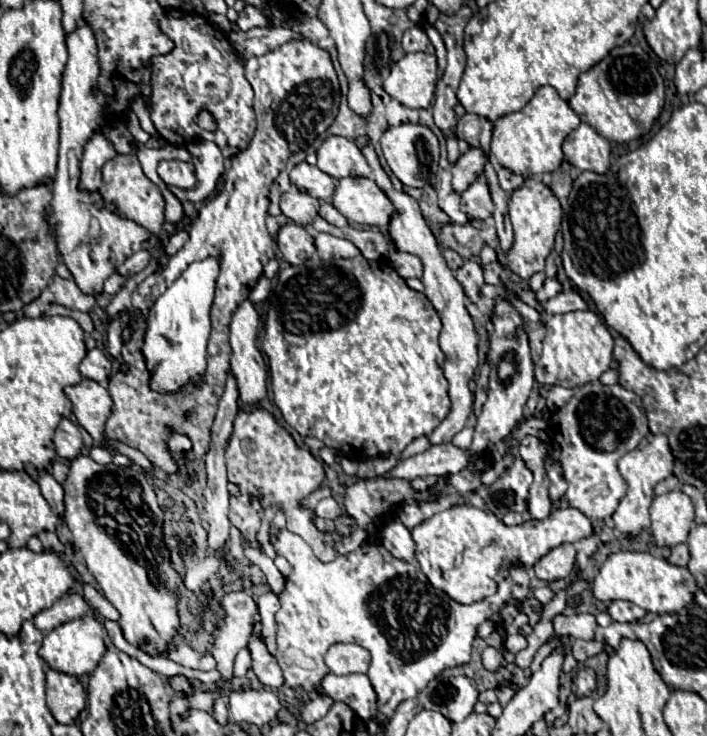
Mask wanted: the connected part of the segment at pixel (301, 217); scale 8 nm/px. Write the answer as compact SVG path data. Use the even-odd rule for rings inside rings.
M292 187L288 193L282 195L280 209L288 219L306 227L312 225L318 215L318 199L312 199L310 195L304 195L296 187Z

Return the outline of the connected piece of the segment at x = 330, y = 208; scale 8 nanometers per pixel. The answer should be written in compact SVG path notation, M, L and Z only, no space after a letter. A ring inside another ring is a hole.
M326 201L320 203L320 217L326 219L330 225L336 225L336 227L346 227L348 225L346 217L332 203L326 203Z

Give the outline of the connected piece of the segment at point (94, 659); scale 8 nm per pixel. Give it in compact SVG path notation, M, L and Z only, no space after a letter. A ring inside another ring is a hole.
M84 615L84 617L80 617L80 619L62 623L60 627L52 629L52 631L44 637L40 655L42 655L42 659L44 659L52 669L58 669L58 671L62 671L62 673L80 677L80 675L84 675L84 673L90 673L90 671L98 665L98 661L102 659L102 655L106 653L104 633L106 633L104 625L102 625L94 615Z

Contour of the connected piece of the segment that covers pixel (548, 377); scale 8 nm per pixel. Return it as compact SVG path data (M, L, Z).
M572 311L568 315L552 315L546 319L546 337L542 341L542 355L536 365L536 381L540 385L578 387L600 379L600 375L610 369L613 347L614 338L596 313Z

